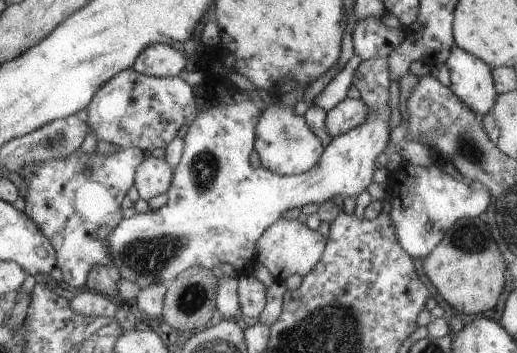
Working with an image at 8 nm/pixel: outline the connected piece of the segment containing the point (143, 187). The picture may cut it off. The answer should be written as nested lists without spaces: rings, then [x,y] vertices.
[[[150,156],[137,167],[134,186],[141,200],[149,202],[165,194],[172,183],[174,169],[163,159]]]

